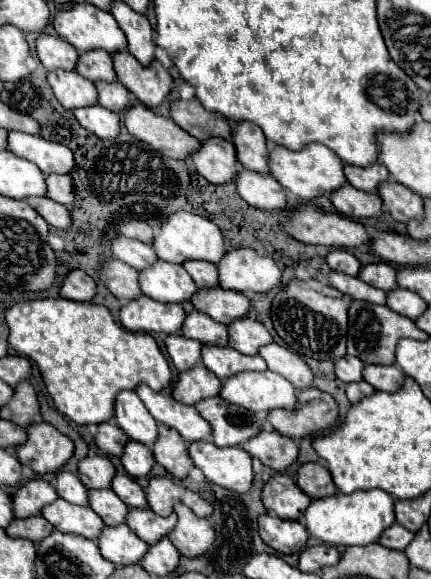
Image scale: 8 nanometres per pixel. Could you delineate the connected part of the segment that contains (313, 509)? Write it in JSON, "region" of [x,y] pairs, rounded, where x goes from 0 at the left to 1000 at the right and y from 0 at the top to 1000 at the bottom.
{"region":[[[828,846],[824,853],[773,853],[759,860],[731,860],[703,884],[703,905],[726,929],[754,940],[800,946],[800,943],[852,943],[875,936],[884,919],[916,902],[912,860],[889,846]]]}

